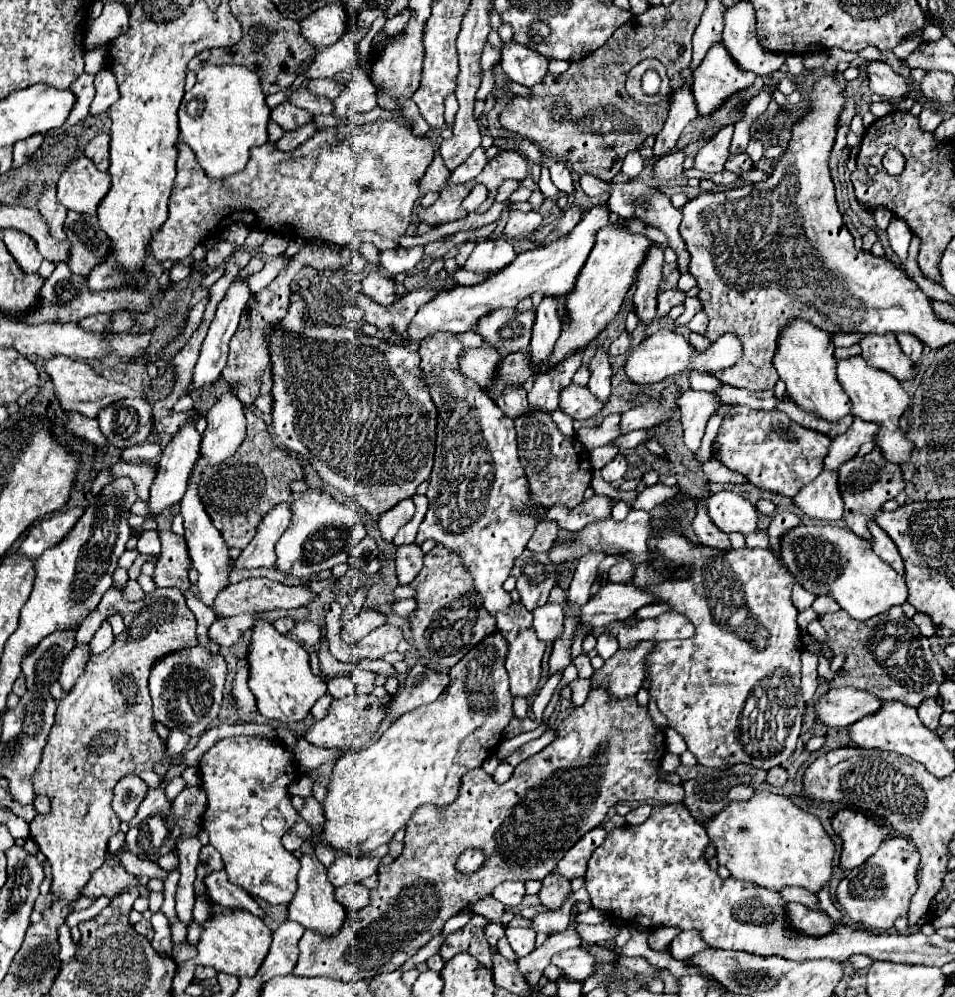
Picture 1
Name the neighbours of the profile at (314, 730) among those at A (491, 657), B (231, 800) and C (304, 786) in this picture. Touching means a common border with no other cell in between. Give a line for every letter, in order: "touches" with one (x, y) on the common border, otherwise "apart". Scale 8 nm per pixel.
A: touches (360, 748)
B: apart
C: apart

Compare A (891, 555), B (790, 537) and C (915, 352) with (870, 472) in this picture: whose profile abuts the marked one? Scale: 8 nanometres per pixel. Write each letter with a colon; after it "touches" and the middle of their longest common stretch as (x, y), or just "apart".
A: touches (869, 528)
B: touches (857, 535)
C: apart

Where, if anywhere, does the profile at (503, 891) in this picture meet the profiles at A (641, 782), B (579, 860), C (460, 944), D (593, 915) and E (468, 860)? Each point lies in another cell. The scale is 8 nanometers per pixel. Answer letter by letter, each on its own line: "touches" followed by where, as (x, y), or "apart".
A: touches (505, 881)
B: apart
C: apart
D: apart
E: apart

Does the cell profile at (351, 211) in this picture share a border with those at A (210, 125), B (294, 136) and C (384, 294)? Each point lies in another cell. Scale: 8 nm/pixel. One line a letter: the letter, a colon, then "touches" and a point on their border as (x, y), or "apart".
A: touches (217, 177)
B: touches (297, 145)
C: apart

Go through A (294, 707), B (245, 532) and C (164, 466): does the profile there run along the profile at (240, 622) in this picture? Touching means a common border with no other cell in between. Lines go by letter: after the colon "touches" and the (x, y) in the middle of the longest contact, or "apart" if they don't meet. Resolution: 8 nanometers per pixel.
A: touches (253, 623)
B: apart
C: apart

